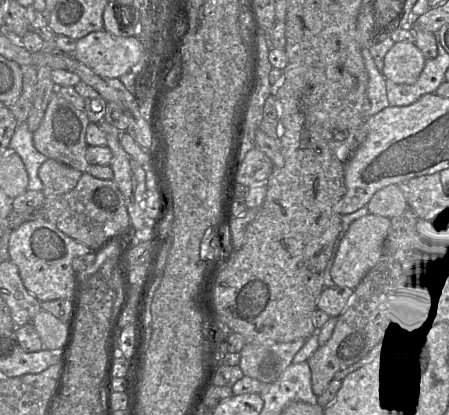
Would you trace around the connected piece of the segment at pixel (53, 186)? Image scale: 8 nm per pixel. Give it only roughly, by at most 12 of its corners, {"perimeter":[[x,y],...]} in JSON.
{"perimeter":[[49,158],[38,169],[45,197],[71,191],[82,172]]}

